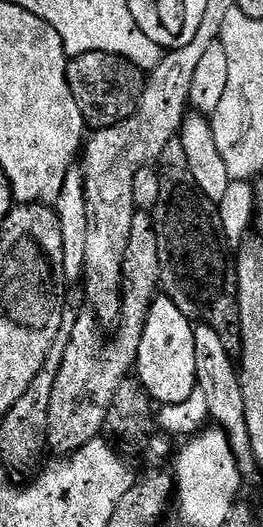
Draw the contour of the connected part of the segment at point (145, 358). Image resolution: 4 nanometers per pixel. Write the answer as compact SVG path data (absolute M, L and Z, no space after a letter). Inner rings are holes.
M158 297L152 303L146 317L142 345L139 346L134 371L141 385L148 388L149 395L157 404L184 403L197 394L194 323L189 316L182 313L182 309L178 309L178 305L174 305L172 299Z

